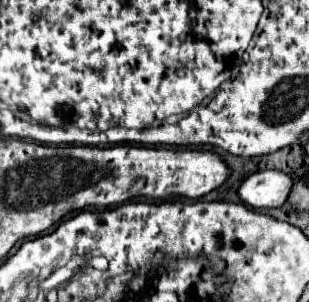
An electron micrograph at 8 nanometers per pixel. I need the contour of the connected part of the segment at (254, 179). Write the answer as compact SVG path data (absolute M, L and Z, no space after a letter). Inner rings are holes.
M263 170L245 178L239 186L239 198L251 208L277 208L291 192L291 178L279 170Z

